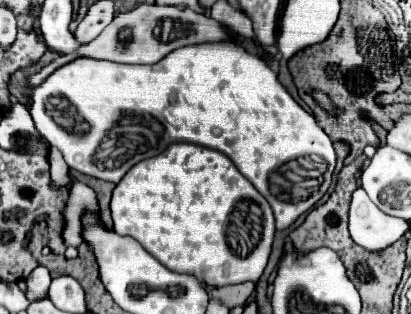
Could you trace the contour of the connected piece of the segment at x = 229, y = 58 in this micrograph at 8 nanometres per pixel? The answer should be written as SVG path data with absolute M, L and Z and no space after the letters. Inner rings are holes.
M224 40L224 42L206 42L206 44L196 44L196 46L186 46L186 48L180 48L180 50L174 50L172 54L168 54L166 58L162 58L160 62L152 64L152 66L130 66L130 64L116 64L116 62L106 62L106 60L92 60L92 58L78 58L62 68L58 68L52 76L46 78L44 84L40 84L34 92L32 92L32 102L28 106L28 110L32 112L32 120L34 120L34 126L36 130L48 140L50 146L58 148L66 160L66 164L82 174L88 174L88 176L94 176L94 178L100 178L100 180L108 180L108 182L114 182L118 184L122 180L122 176L134 166L138 164L140 160L146 160L146 158L152 158L152 156L158 156L160 152L166 150L168 144L172 142L192 142L192 144L200 144L200 146L206 146L206 148L212 148L212 150L218 150L222 154L226 154L234 166L252 182L252 186L268 200L268 204L272 206L274 210L274 218L276 218L276 230L286 230L290 228L290 224L294 224L304 212L308 212L310 208L314 208L314 204L326 194L328 186L330 186L330 176L336 168L336 152L334 152L334 146L332 146L332 140L328 138L328 134L318 126L316 118L312 114L308 114L290 94L288 90L278 82L278 76L276 72L260 58L260 56L254 56L254 54L248 54L242 46L238 46L236 42L232 40ZM306 154L318 154L322 156L326 162L328 162L328 172L326 172L326 180L322 184L322 188L312 194L308 200L304 202L282 202L278 200L270 188L268 188L268 178L274 170L278 170L284 162L290 162L290 160L296 160L300 156L306 156Z

